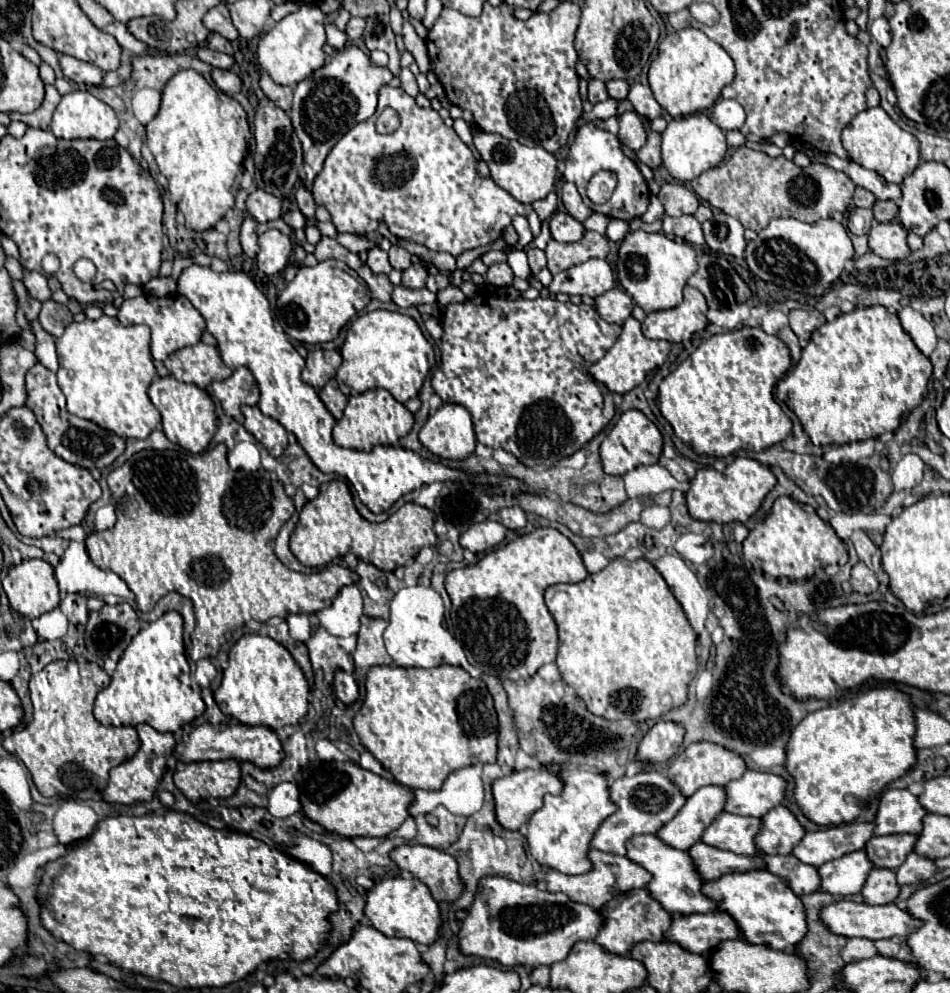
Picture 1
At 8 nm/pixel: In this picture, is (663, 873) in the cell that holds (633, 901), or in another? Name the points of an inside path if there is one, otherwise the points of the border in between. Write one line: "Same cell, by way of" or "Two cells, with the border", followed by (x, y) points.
Two cells, with the border (646, 887), (650, 894), (666, 910), (672, 912), (673, 915)

